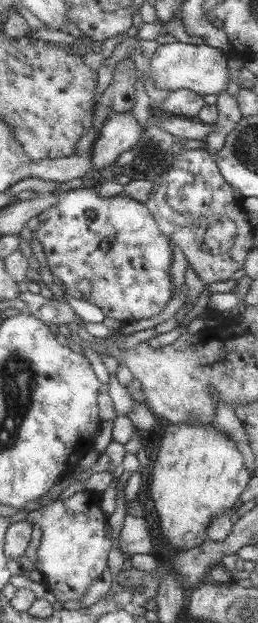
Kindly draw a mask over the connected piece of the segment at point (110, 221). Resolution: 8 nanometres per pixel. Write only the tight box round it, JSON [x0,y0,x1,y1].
[35,187,176,324]

